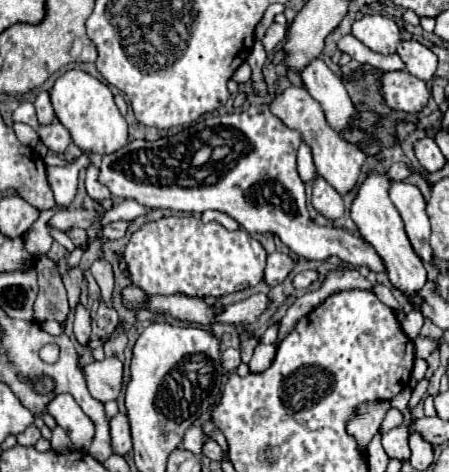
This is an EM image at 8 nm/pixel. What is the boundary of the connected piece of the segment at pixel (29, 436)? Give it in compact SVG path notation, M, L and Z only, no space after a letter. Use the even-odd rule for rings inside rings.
M36 425L26 427L26 429L18 435L18 443L20 443L20 445L26 445L26 447L36 445L36 441L38 441L38 439L40 439L40 431L38 431L38 427L36 427Z

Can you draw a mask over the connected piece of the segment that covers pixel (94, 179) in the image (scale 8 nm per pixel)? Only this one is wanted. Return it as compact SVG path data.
M92 165L88 167L88 175L86 175L86 191L88 191L92 201L104 201L104 199L110 197L108 187L98 183L98 169L92 167Z

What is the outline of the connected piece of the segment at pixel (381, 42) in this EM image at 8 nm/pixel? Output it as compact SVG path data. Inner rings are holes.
M368 13L360 21L354 21L352 35L368 49L382 55L396 53L396 47L400 43L398 25L394 23L394 19L380 13Z

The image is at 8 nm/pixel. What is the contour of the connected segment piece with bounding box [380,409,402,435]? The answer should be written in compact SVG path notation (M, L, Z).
M390 409L390 411L388 411L388 415L384 417L382 425L380 425L380 427L382 427L382 429L380 429L380 435L382 435L382 433L386 433L386 431L390 431L392 427L396 427L400 421L402 421L402 413L400 413L398 409Z

